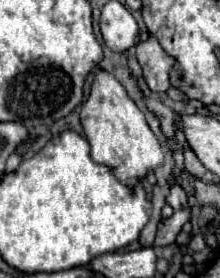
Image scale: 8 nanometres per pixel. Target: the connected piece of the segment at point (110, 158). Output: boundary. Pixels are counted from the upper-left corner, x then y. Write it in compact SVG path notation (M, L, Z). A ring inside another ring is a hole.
M97 70L95 80L91 84L89 98L81 106L81 124L91 146L91 158L97 164L105 164L113 168L113 174L125 182L135 184L147 172L155 170L163 162L161 146L145 122L143 112L135 106L135 102L127 96L125 88L117 82L117 78L107 70Z

